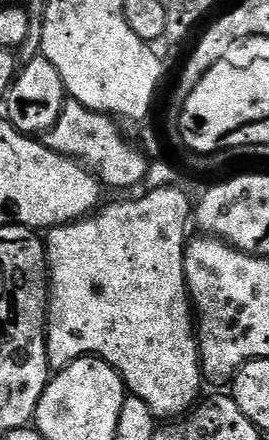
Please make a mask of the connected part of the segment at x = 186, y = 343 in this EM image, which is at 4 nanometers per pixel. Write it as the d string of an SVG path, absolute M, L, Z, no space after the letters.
M163 186L160 190L148 189L146 193L144 198L135 198L132 202L115 202L112 206L107 207L104 205L98 212L81 218L78 222L69 222L65 226L54 227L46 235L45 249L49 267L47 360L55 368L68 366L69 363L77 361L78 358L88 356L105 360L121 376L124 387L134 397L145 400L145 404L149 404L149 412L153 412L156 419L175 420L188 413L200 401L199 389L204 389L205 386L203 374L199 371L199 344L195 341L193 307L189 301L187 281L183 271L183 247L189 238L187 222L189 226L189 219L193 214L193 202L192 199L187 199L175 186Z

